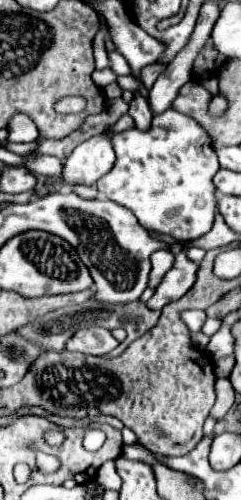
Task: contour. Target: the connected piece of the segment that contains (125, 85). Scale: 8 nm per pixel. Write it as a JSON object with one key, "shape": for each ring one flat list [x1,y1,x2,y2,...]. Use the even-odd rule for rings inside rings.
{"shape":[[132,75,118,76,117,77,117,83,124,90,129,90,131,92,140,93,148,101,149,92,145,88,145,86,143,85,143,83,140,79,136,79]]}

